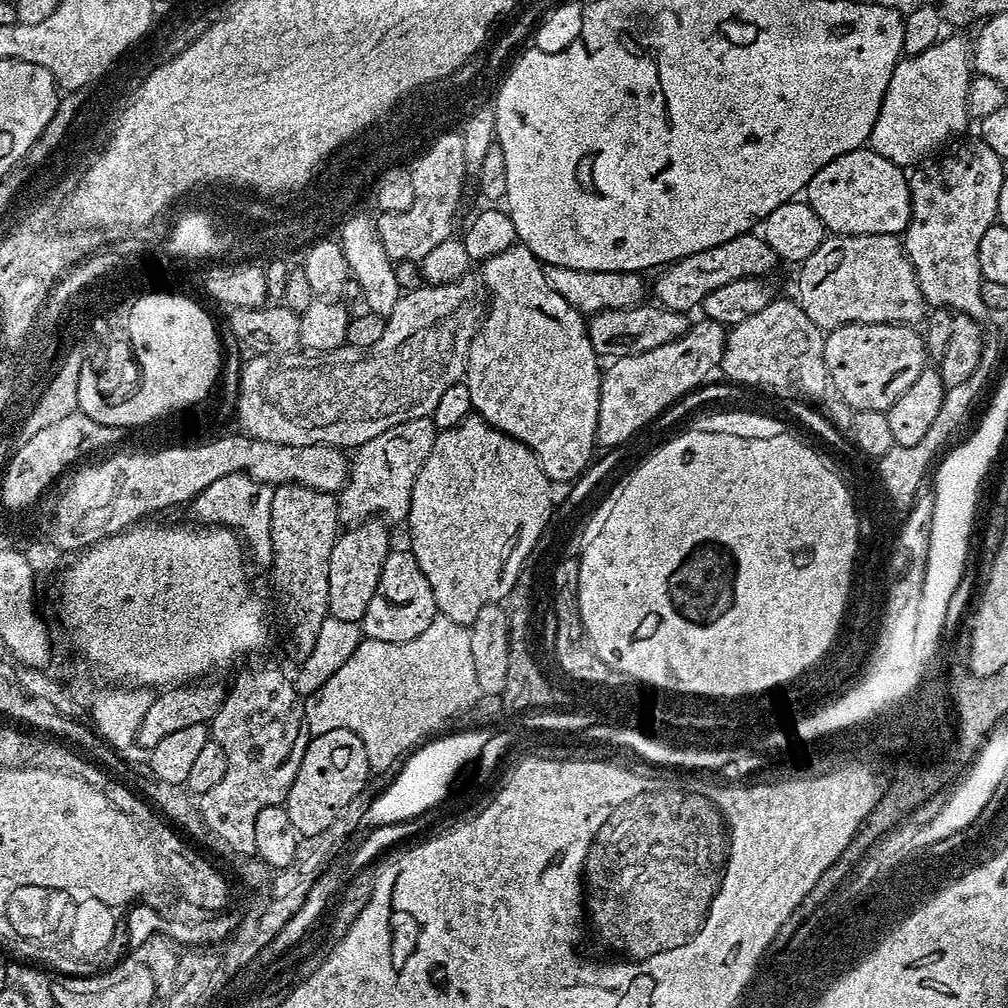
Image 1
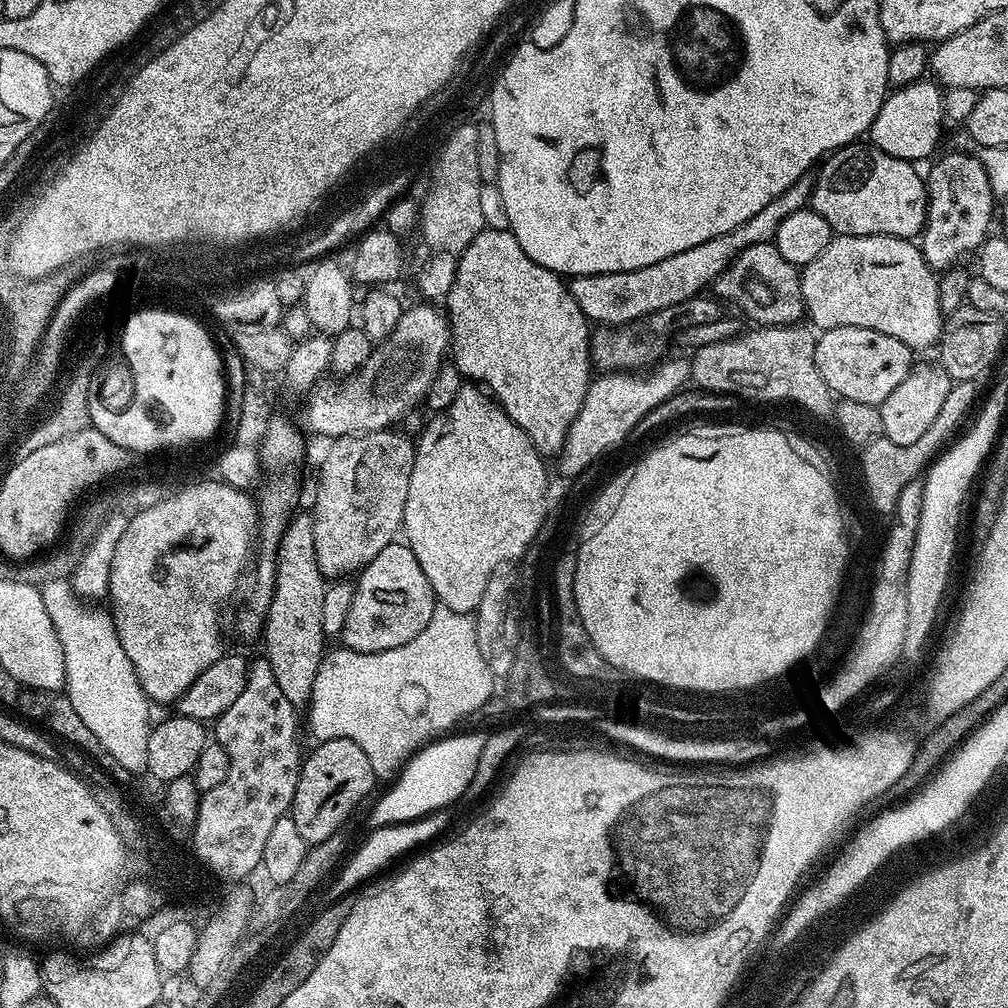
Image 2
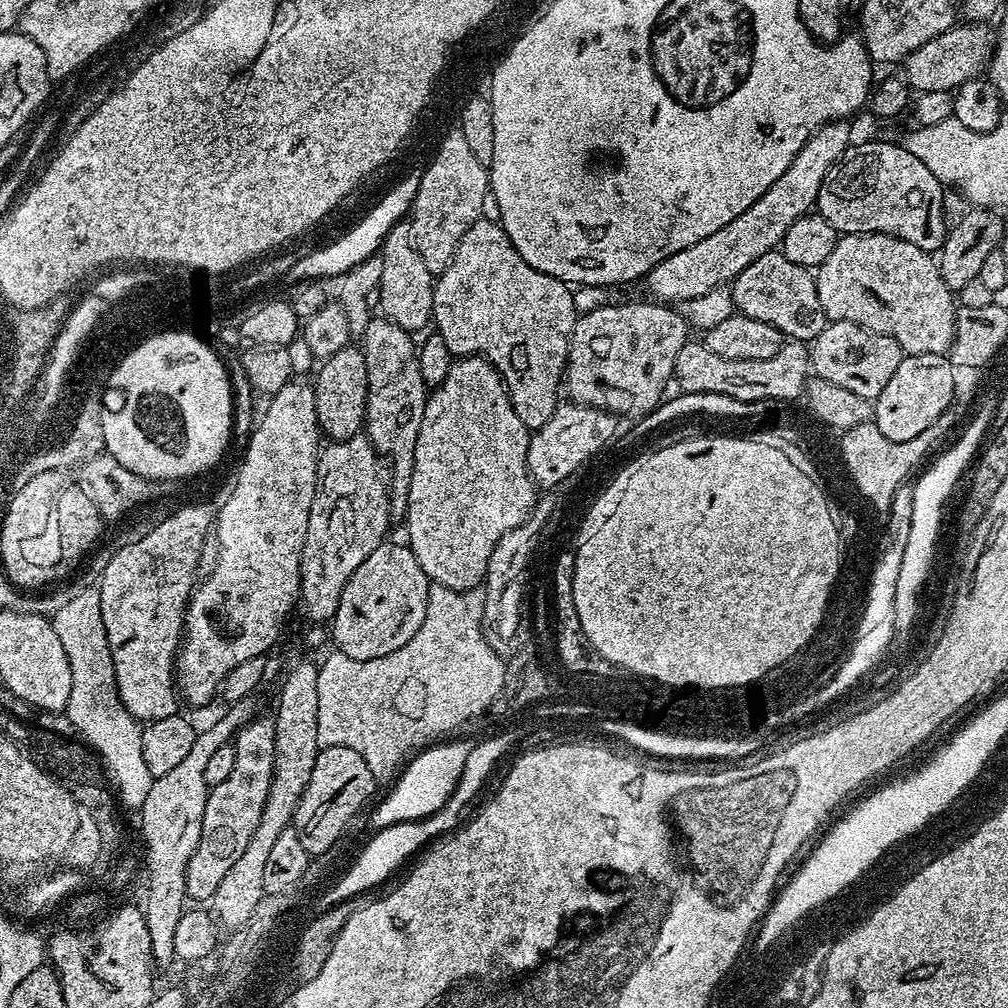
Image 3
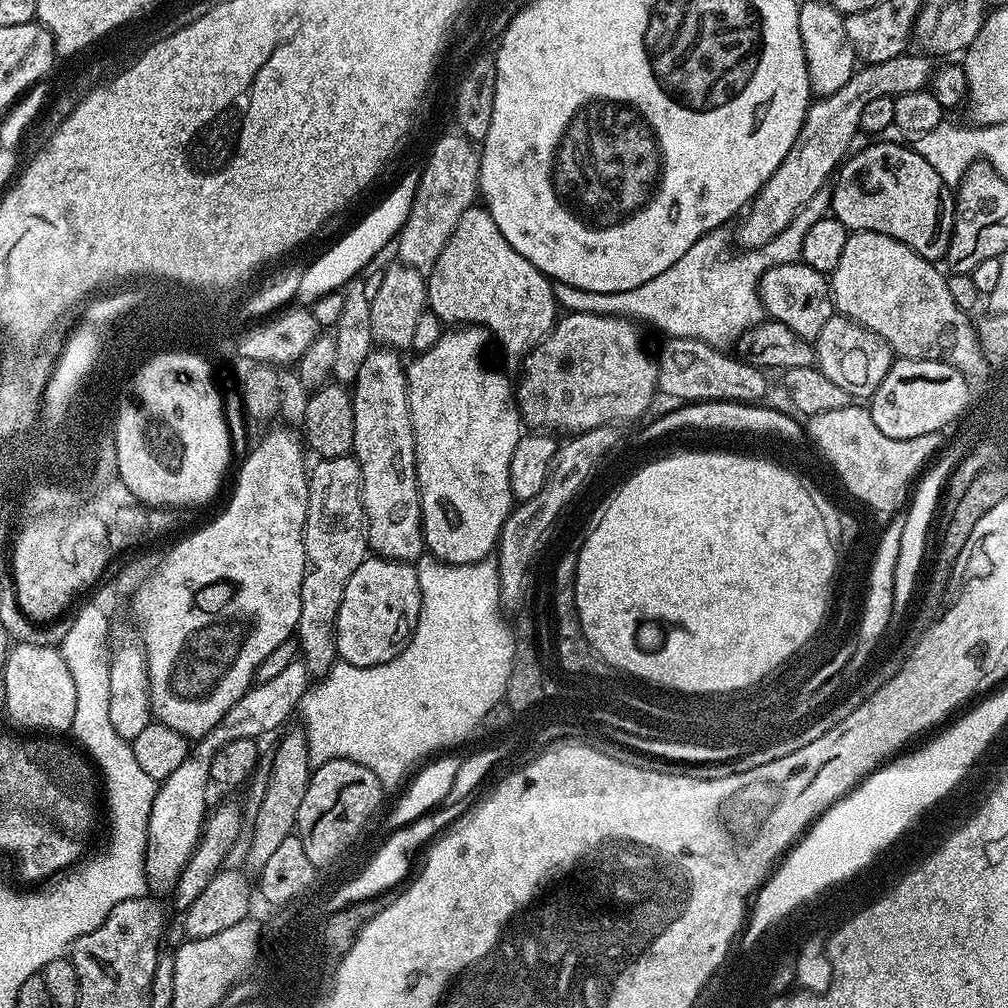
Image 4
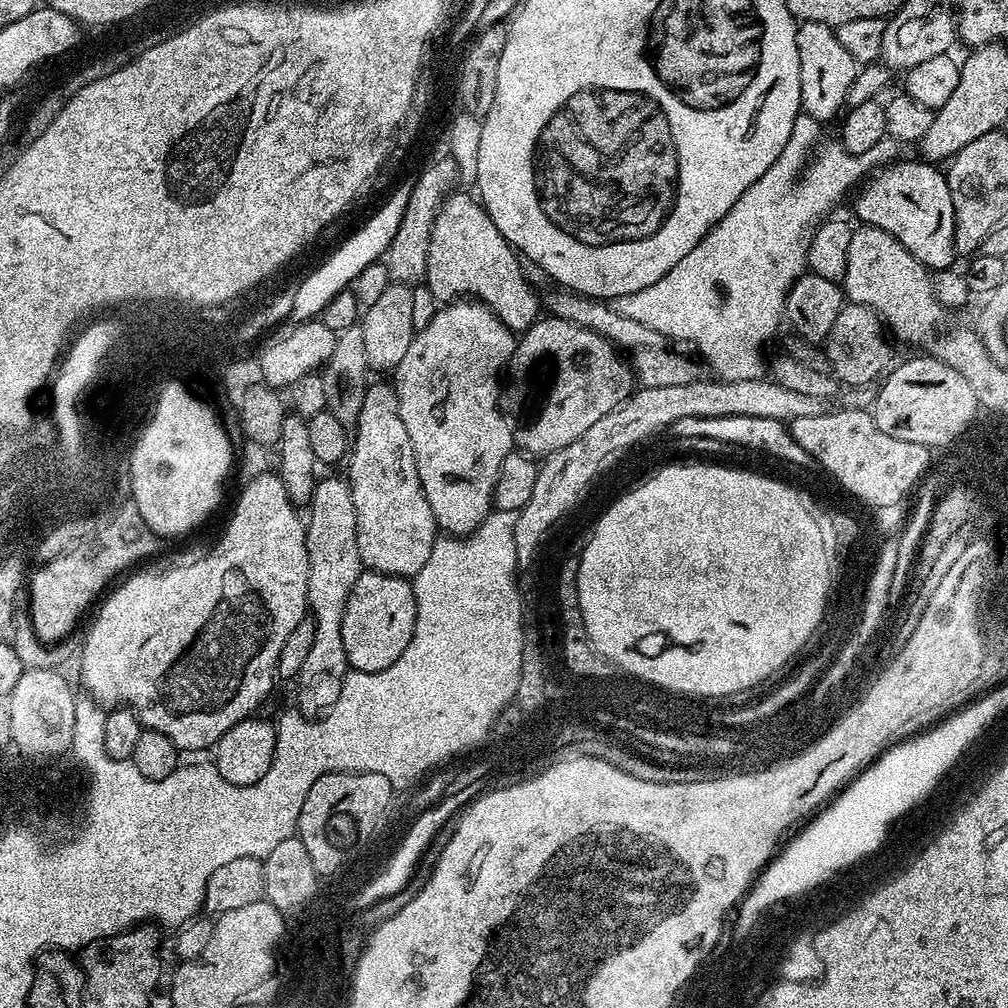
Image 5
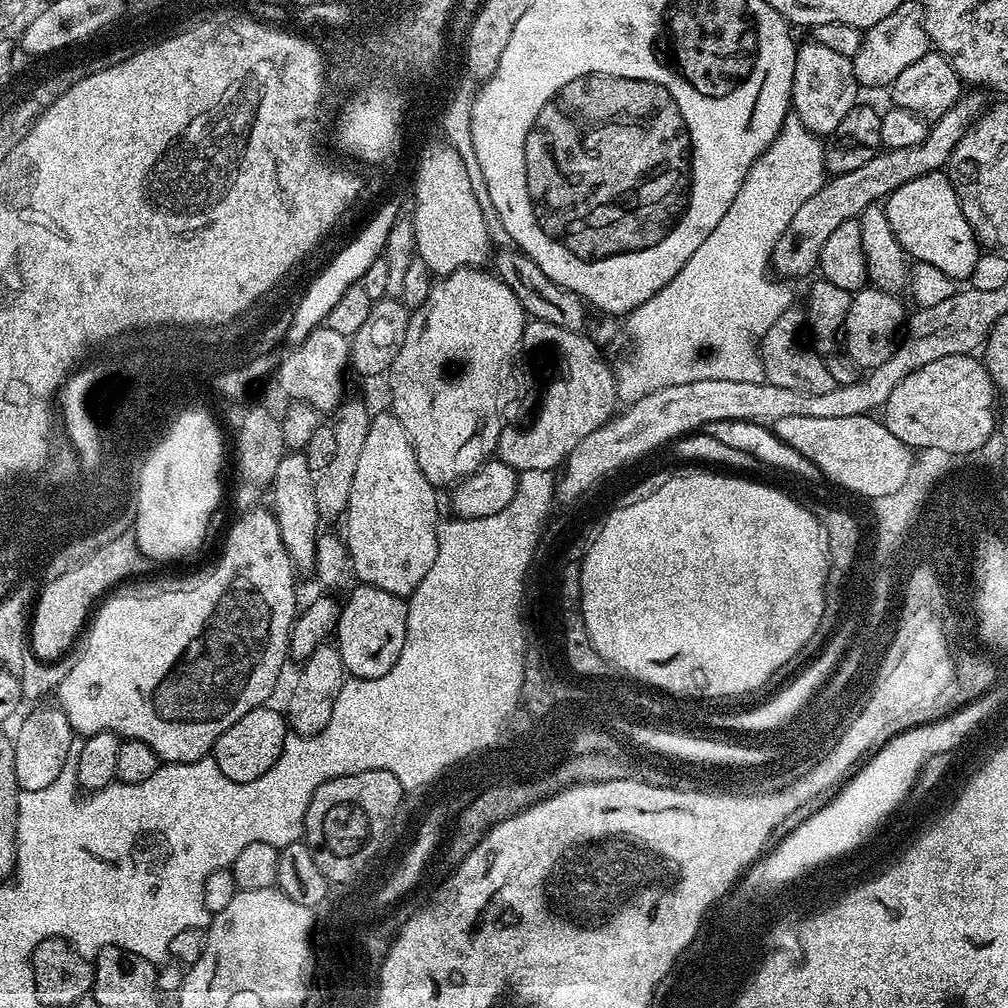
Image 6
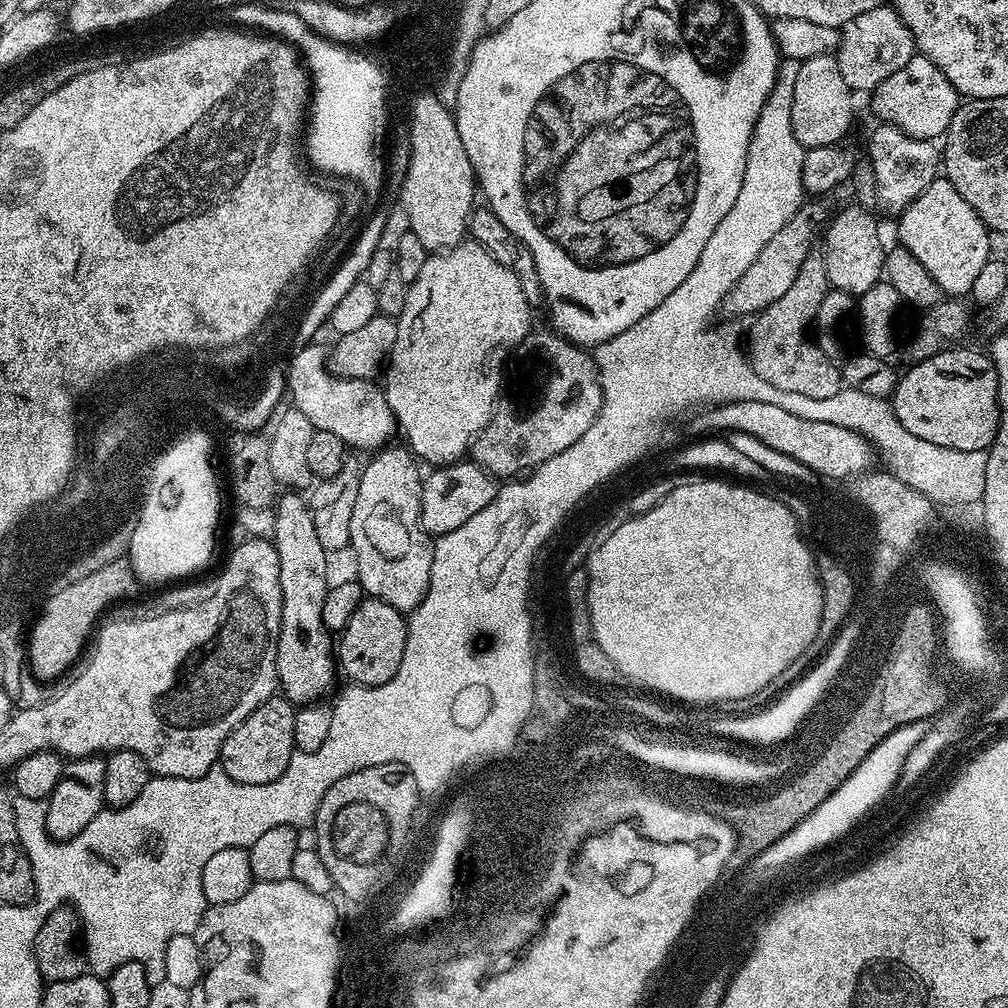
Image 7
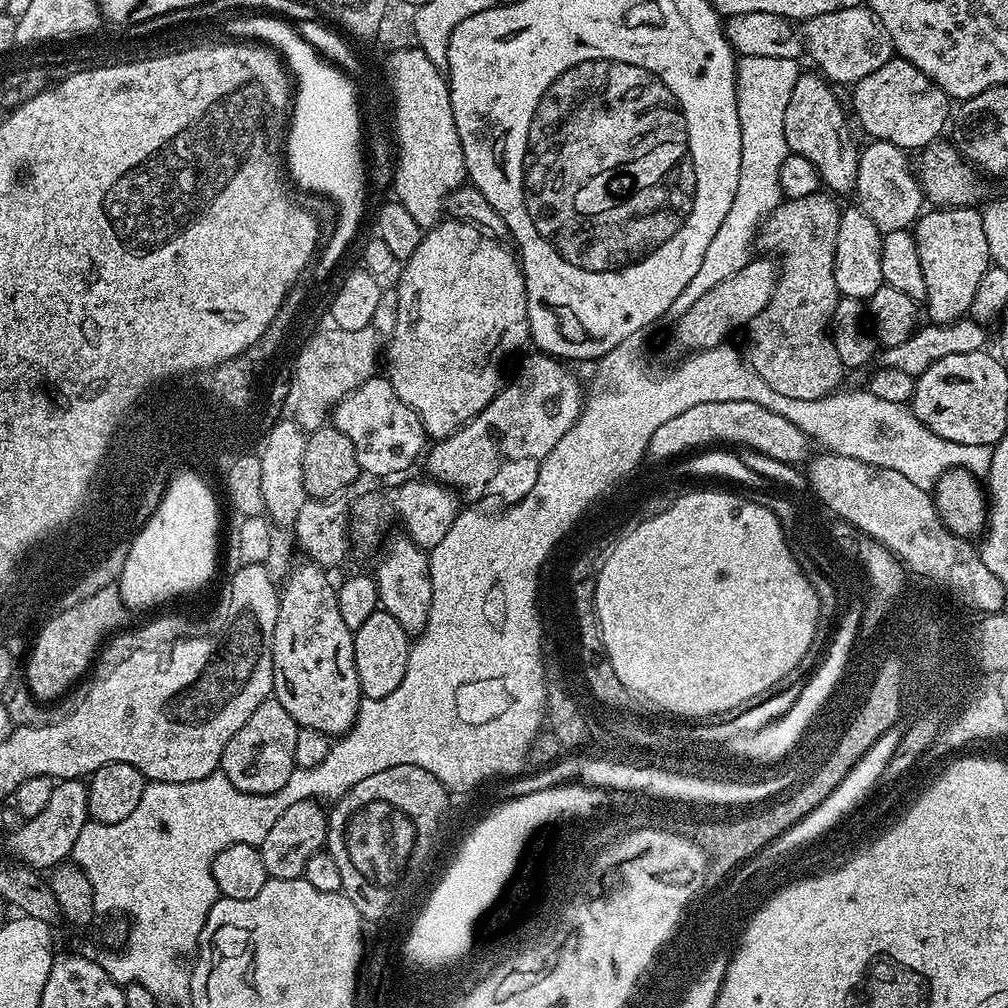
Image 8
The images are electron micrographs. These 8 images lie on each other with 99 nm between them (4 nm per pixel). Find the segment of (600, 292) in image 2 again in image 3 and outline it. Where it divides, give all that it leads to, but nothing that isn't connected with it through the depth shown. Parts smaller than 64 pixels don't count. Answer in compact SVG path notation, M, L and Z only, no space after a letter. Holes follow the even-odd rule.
M847 119L834 120L824 124L811 138L794 154L794 162L780 175L778 182L750 206L750 210L742 210L734 222L722 226L722 230L714 230L710 238L702 238L702 242L694 242L686 250L678 250L678 254L670 254L646 277L646 285L653 292L651 295L660 302L683 302L702 298L715 288L731 285L750 262L758 262L762 254L775 252L784 243L786 230L798 222L798 218L809 215L815 209L818 190L830 170L842 158L842 154L853 143L854 137L848 129Z

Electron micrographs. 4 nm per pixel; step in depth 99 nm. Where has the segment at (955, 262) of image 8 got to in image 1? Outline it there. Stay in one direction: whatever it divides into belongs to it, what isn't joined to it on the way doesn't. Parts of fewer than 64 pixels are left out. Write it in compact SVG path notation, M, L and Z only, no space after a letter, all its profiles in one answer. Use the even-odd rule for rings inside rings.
M870 146L855 148L834 162L826 162L814 178L810 178L806 189L806 203L822 218L825 229L838 236L894 236L899 237L908 228L912 217L912 203L908 189L908 176L901 165L882 158Z

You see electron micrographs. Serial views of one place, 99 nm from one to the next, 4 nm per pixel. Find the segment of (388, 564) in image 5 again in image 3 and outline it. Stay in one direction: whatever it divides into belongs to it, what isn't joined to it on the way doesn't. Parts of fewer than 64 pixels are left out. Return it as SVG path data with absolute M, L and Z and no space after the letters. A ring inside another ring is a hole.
M373 318L366 326L362 340L368 375L366 435L376 451L390 465L388 511L393 517L403 517L408 511L410 474L414 470L414 446L422 430L422 418L430 388L424 384L422 374L419 373L418 344L413 333L402 330L402 326L389 320Z

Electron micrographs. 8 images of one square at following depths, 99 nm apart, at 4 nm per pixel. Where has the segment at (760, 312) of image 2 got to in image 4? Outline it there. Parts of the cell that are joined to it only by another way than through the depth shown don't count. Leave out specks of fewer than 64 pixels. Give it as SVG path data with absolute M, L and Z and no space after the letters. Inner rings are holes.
M803 262L767 268L760 280L760 301L771 319L790 326L796 334L811 342L815 341L822 326L826 326L834 314L829 277Z

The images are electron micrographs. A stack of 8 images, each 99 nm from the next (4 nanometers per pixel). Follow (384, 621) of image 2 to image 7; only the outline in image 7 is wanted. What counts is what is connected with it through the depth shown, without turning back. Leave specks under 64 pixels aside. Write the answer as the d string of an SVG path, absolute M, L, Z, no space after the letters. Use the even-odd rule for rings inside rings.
M364 598L350 615L350 620L338 636L338 668L349 676L352 684L361 684L367 688L377 688L394 674L398 674L398 666L402 666L402 654L406 650L408 637L408 621L405 613L394 610L381 600Z

